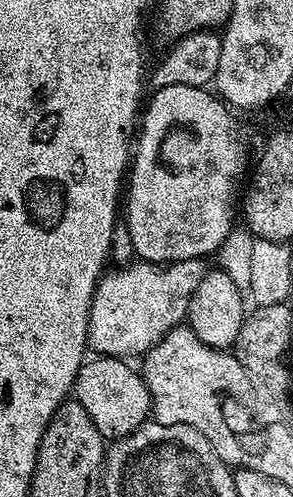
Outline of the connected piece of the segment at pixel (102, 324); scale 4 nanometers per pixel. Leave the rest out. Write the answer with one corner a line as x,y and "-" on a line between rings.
136,259
130,264
124,264
122,266
112,267
110,270
104,271
103,275
99,277
99,284
95,288
95,293
91,299
91,313
89,314
89,330
87,331
87,342
92,353
101,356
117,356
120,358
132,358
131,356
136,356
136,358
142,357
149,351
149,349
154,346
157,342
161,342
161,338
165,334
169,334
169,330
180,327
186,321
187,311
191,305
191,299
193,294
197,290
197,286
201,282
201,278
206,276
209,268
208,265
205,266
202,259
197,260
178,260
172,264
151,264
148,260

